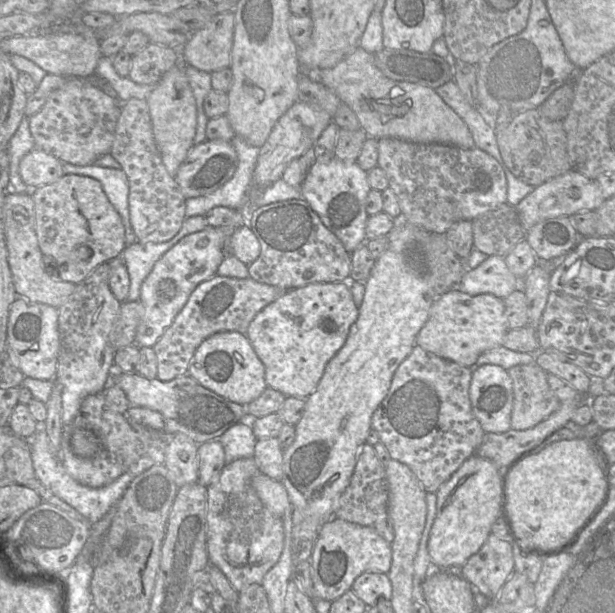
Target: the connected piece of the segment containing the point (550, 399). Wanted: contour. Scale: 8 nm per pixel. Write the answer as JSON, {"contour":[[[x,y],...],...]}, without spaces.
{"contour":[[[535,363],[507,370],[513,384],[511,429],[526,430],[547,418],[560,401],[547,383],[547,372]]]}

